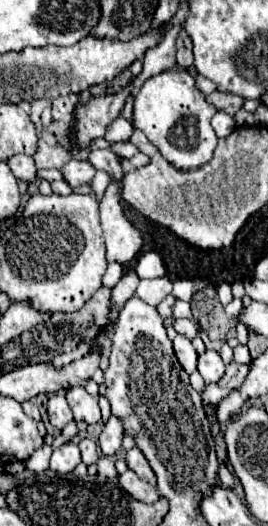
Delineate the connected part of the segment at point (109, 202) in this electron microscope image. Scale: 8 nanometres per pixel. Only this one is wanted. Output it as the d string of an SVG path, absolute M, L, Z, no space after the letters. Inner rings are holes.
M111 182L101 204L101 228L103 228L103 238L107 246L107 262L119 262L129 264L133 258L139 256L143 248L143 236L141 232L125 218L123 208L119 204L121 200L121 188L117 182Z

